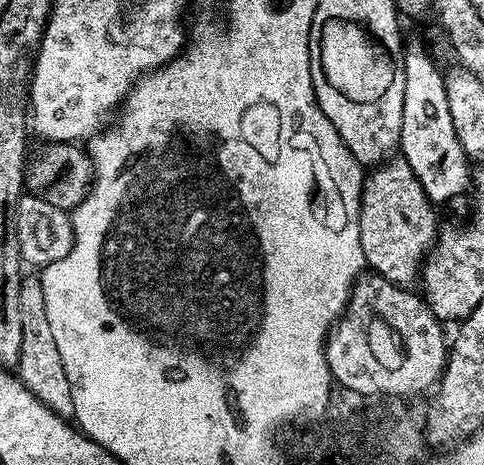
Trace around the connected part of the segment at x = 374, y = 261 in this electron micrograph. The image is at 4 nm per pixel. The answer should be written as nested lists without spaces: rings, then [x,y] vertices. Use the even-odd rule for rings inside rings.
[[[390,158],[377,165],[374,172],[365,177],[362,186],[362,201],[360,202],[360,250],[364,250],[366,268],[383,276],[388,282],[399,284],[401,288],[413,289],[419,283],[422,265],[426,255],[438,239],[440,223],[435,205],[430,203],[428,194],[420,186],[412,166],[403,158]]]

